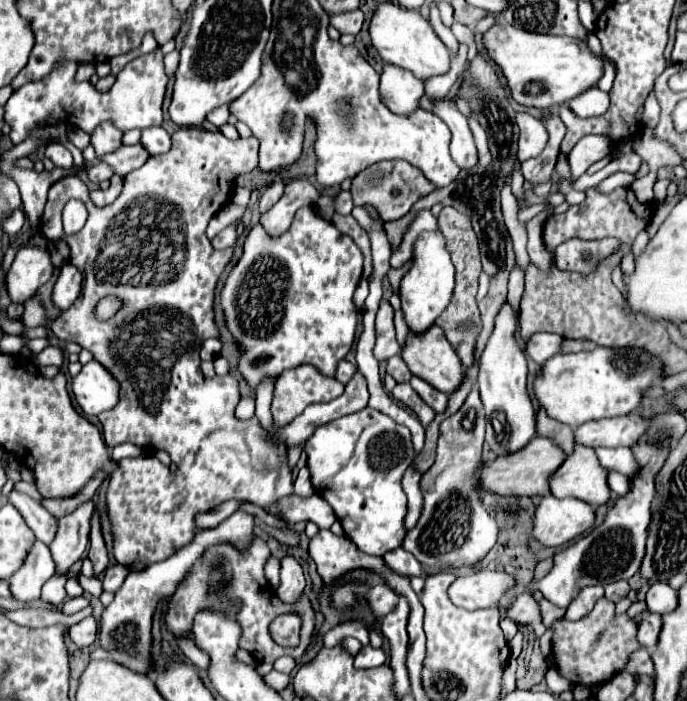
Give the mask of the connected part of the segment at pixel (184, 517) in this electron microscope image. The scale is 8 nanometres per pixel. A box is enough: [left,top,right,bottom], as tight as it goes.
[22,126,294,568]

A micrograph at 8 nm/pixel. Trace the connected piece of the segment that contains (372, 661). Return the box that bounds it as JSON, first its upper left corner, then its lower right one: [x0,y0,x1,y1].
[354,644,386,668]

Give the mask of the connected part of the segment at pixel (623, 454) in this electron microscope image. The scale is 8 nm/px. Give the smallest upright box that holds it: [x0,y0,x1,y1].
[596,448,634,478]

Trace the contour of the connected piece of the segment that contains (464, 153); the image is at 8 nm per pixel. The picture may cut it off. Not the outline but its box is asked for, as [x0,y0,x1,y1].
[422,96,478,170]

